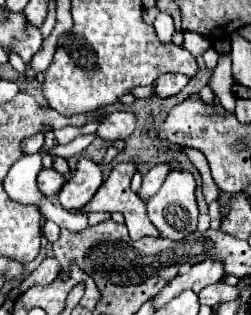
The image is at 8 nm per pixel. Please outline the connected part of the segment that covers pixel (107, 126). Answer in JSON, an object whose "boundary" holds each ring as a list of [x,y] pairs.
{"boundary":[[[117,111],[105,117],[105,121],[97,129],[97,135],[105,141],[127,139],[135,131],[135,123],[137,117],[131,111]]]}

